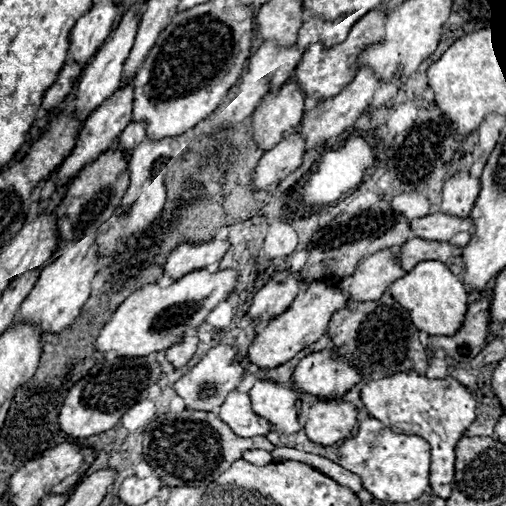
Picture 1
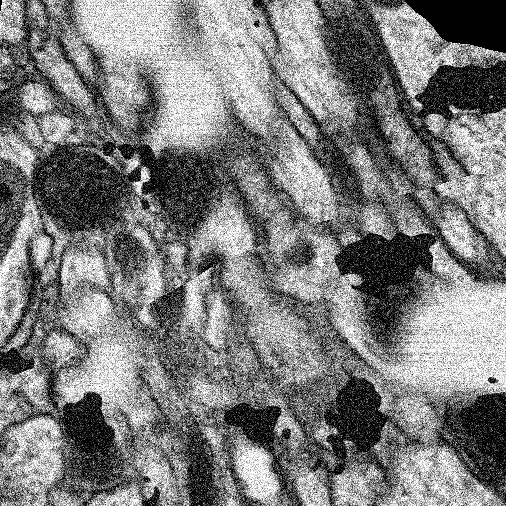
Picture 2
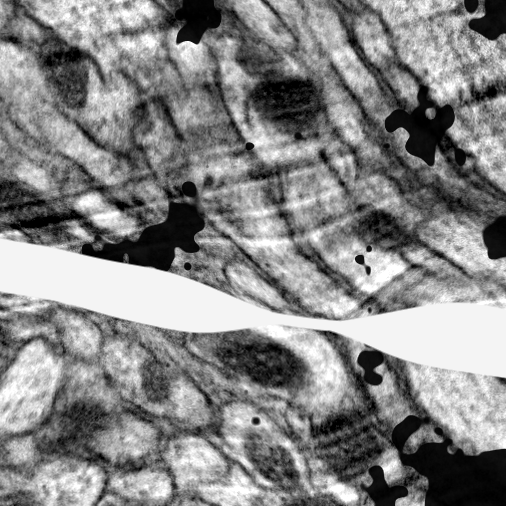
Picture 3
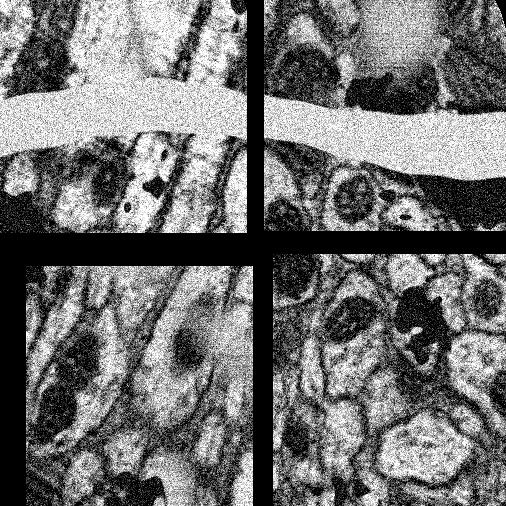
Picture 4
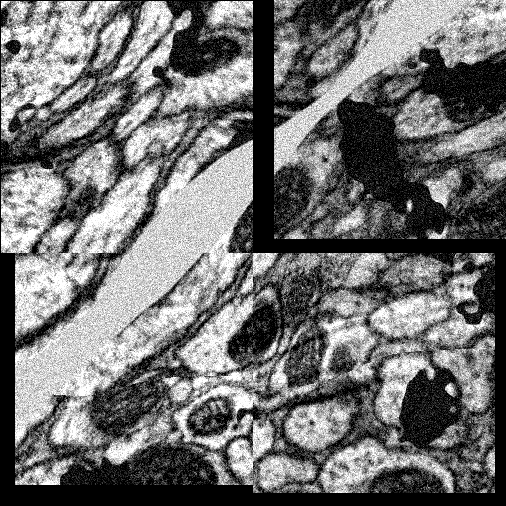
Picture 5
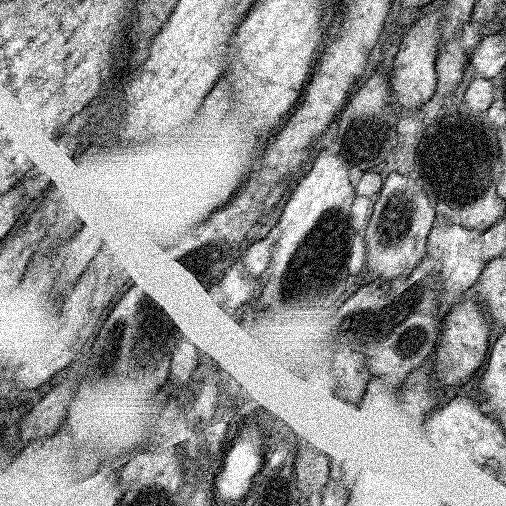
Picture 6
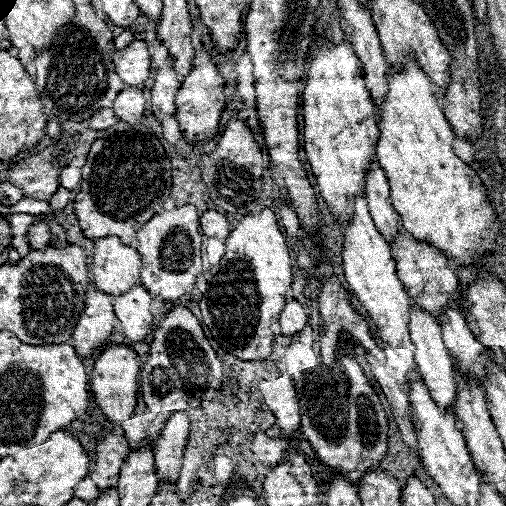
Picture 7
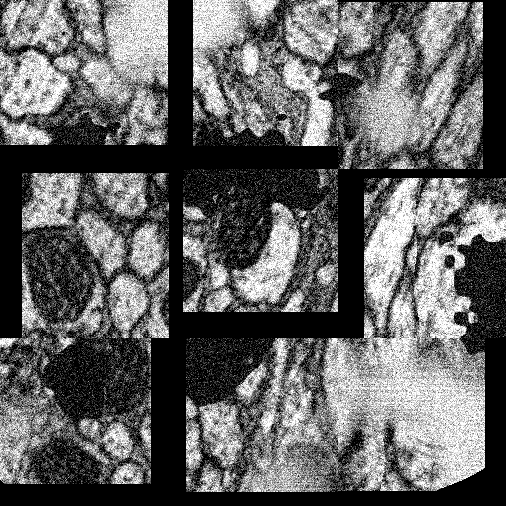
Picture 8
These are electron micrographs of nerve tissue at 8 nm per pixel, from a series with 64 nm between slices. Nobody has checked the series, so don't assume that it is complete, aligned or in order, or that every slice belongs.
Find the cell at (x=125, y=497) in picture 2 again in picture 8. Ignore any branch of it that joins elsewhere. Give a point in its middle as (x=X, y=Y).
(x=24, y=83)

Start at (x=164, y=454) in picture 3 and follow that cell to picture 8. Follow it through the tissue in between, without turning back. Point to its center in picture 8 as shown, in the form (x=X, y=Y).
(x=145, y=259)

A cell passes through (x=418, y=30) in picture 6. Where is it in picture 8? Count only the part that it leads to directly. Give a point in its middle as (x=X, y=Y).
(x=222, y=435)

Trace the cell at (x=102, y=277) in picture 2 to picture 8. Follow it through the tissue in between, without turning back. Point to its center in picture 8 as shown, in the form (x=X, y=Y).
(x=127, y=304)

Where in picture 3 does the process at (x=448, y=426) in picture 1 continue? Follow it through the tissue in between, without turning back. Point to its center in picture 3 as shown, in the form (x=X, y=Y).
(x=58, y=497)

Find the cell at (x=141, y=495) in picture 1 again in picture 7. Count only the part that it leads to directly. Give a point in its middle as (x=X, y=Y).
(x=129, y=105)

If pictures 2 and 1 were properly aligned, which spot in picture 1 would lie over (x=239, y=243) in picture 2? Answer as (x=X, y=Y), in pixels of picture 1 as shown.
(x=145, y=304)

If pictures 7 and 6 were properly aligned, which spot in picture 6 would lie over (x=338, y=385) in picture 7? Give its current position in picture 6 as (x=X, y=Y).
(x=141, y=315)

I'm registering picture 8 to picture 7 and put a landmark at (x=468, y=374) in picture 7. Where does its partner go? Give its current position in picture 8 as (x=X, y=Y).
(x=463, y=105)

